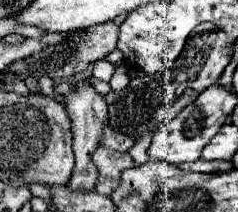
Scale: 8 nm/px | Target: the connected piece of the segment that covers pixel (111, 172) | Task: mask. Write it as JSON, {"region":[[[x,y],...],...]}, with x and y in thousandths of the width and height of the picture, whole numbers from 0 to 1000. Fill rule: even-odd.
{"region":[[[412,698],[395,717],[395,774],[420,811],[403,906],[454,925],[496,877],[513,802],[555,792],[563,755],[546,745],[546,726],[513,726],[513,717],[487,717],[462,698]]]}

